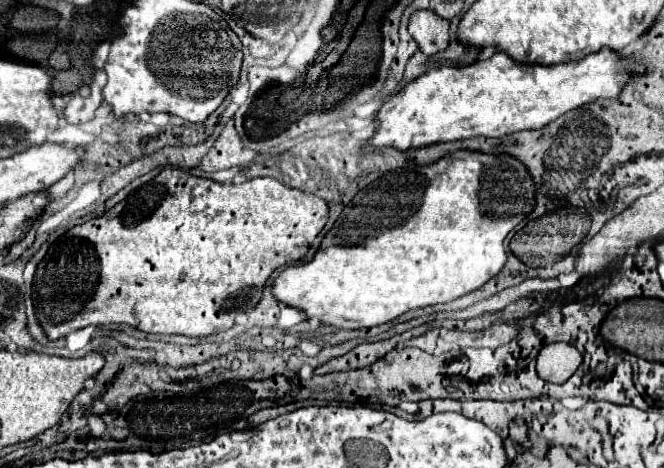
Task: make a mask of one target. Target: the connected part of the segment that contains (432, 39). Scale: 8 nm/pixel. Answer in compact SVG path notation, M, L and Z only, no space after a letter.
M416 10L410 18L408 32L426 56L444 52L450 44L450 22L432 10Z

